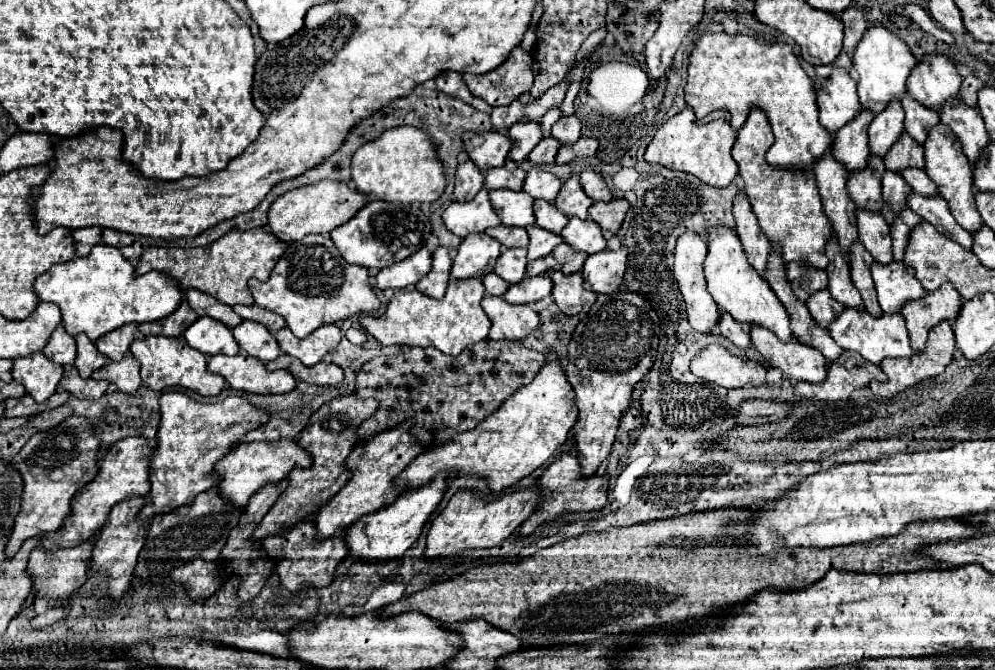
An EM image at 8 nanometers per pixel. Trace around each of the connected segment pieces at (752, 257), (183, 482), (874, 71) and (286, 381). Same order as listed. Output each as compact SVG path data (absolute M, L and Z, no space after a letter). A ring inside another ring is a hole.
M739 191L735 195L733 217L735 217L735 223L737 223L735 231L737 231L737 235L739 235L741 243L743 243L743 251L747 255L749 263L763 275L771 243L765 237L765 233L761 231L761 227L757 223L757 217L755 217L755 213L751 209L751 203L747 201L747 195L743 191Z
M165 393L161 397L161 425L159 425L159 433L157 433L157 449L153 451L151 457L151 493L147 495L151 499L151 503L147 503L145 509L145 517L151 519L163 511L173 511L175 507L187 505L191 503L199 493L219 485L221 477L213 471L215 463L227 455L231 451L231 447L235 447L235 443L251 429L257 429L261 425L265 425L269 421L269 411L255 407L253 403L249 403L243 397L227 397L223 401L215 401L215 403L201 403L195 401L191 397L187 397L185 393ZM159 469L167 469L167 481L161 483L159 479L155 479L155 473Z
M881 25L869 27L863 33L861 41L857 43L855 55L853 55L853 67L859 73L857 93L859 93L861 105L873 113L879 113L889 105L893 97L901 99L903 93L907 91L905 81L915 65L917 65L917 59L913 57L913 53L909 51L907 43L901 37L897 37L895 33L891 33Z
M213 355L207 363L209 371L223 375L233 389L245 393L259 395L275 395L283 391L291 391L295 387L295 379L287 369L267 371L265 365L251 355Z

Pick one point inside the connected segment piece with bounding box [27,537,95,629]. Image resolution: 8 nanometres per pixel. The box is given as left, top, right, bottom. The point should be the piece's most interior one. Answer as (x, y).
(60, 573)

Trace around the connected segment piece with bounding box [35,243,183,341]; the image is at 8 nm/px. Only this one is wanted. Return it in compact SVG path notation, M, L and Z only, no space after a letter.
M95 245L87 257L75 257L65 263L53 265L37 277L35 293L41 301L51 301L61 309L63 327L69 335L85 333L91 341L125 325L159 321L171 315L183 301L183 291L175 279L159 271L135 275L135 267L121 255L117 247Z

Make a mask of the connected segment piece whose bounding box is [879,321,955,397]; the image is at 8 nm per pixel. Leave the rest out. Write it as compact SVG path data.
M941 321L937 323L931 331L929 331L929 337L927 337L927 345L923 351L915 353L913 357L909 359L883 359L881 363L881 369L885 371L887 375L887 383L883 383L879 389L879 395L881 397L891 397L915 383L919 383L921 379L927 379L927 377L933 377L937 373L943 373L943 369L949 365L949 361L953 359L953 349L955 349L955 337L953 337L953 329L951 329L951 323L947 321Z

